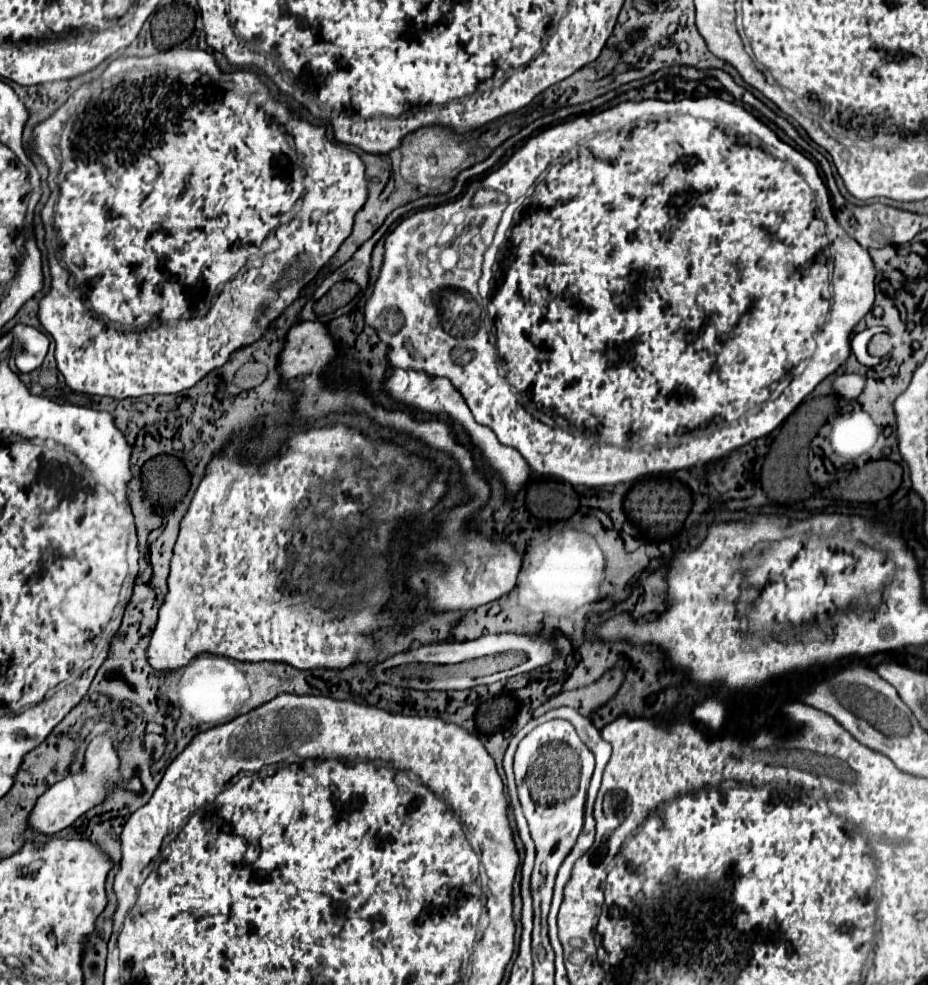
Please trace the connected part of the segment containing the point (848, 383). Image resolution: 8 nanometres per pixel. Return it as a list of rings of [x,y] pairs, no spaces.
[[[843,373],[843,375],[835,377],[835,381],[833,381],[833,393],[847,401],[857,399],[861,395],[863,387],[865,387],[865,379],[857,373]]]

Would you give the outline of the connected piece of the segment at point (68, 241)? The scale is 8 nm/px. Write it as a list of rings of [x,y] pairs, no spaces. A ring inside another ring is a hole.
[[[173,47],[169,51],[157,51],[149,57],[127,57],[127,55],[123,55],[123,57],[113,59],[109,63],[109,67],[97,79],[93,79],[87,85],[89,101],[85,101],[85,107],[77,113],[77,121],[73,121],[75,141],[67,153],[61,153],[63,159],[61,159],[59,175],[57,175],[59,201],[57,201],[57,187],[55,187],[53,179],[47,179],[49,187],[51,187],[51,197],[41,209],[41,219],[43,219],[45,231],[51,231],[53,227],[59,231],[59,237],[65,245],[63,253],[59,253],[59,259],[67,269],[57,261],[57,255],[55,255],[57,247],[55,245],[47,247],[47,261],[49,261],[49,271],[51,271],[51,289],[39,301],[39,313],[37,315],[39,315],[43,329],[55,341],[57,369],[63,373],[63,377],[65,377],[65,381],[73,393],[127,399],[127,397],[141,397],[141,395],[153,395],[153,393],[181,393],[185,389],[191,389],[205,375],[209,375],[211,371],[225,365],[235,351],[259,341],[265,335],[269,323],[273,323],[299,297],[303,287],[317,277],[321,267],[329,263],[329,259],[337,253],[341,243],[351,235],[355,213],[367,201],[365,165],[355,151],[343,144],[329,141],[326,126],[311,125],[309,121],[305,123],[305,119],[299,115],[293,115],[292,112],[290,114],[288,104],[275,101],[266,84],[252,69],[239,68],[236,69],[238,71],[235,73],[223,73],[211,53],[207,53],[207,57],[211,57],[211,59],[205,59],[205,65],[203,65],[205,51],[201,51],[201,53],[199,51],[201,49]],[[303,189],[307,189],[307,193],[303,197],[303,206],[300,212],[293,221],[279,226],[281,217],[285,213],[289,213],[295,207],[297,199],[303,195]],[[271,231],[275,231],[276,238],[281,241],[281,247],[270,255],[266,255],[259,269],[241,271],[245,261],[249,259],[249,255],[259,251],[259,245],[263,243],[263,239]],[[201,291],[205,291],[205,299],[209,297],[213,301],[215,319],[197,317],[197,313],[201,313],[201,295],[203,295]],[[257,309],[265,309],[265,321],[257,321]]]

